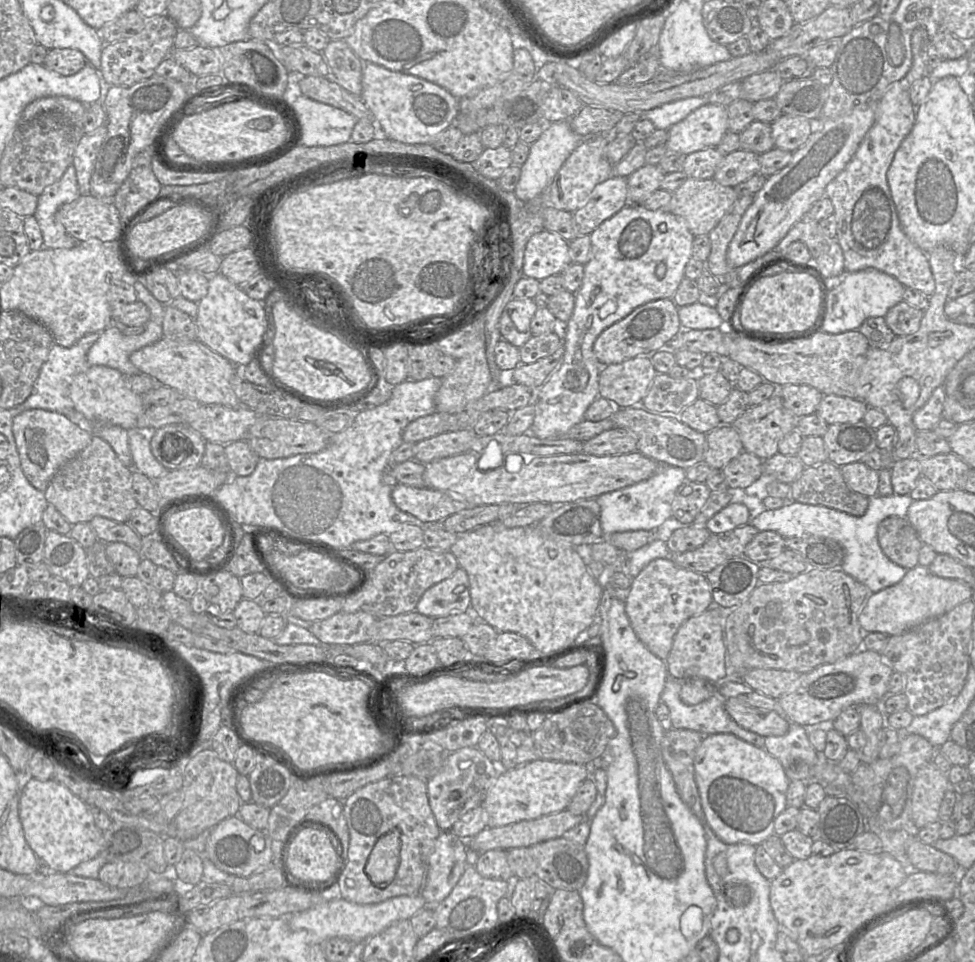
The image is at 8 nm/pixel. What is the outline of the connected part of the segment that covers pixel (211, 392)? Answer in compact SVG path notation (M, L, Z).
M163 337L133 352L129 359L142 374L152 377L159 385L176 390L181 397L195 400L201 405L242 406L232 389L236 366L199 340L176 342Z

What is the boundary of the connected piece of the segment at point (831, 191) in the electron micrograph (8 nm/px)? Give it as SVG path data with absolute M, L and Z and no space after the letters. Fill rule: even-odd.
M918 27L913 31L911 48L913 60L910 70L875 103L872 127L846 167L827 185L825 196L834 207L836 240L843 252L845 273L875 268L893 276L904 287L931 297L936 285L927 253L912 243L902 231L887 181L894 155L915 122L916 106L911 102L910 88L925 75L930 55L930 39L925 28Z

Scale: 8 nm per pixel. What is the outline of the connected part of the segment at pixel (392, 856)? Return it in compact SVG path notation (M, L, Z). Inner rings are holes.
M393 829L374 845L365 866L369 879L377 887L386 887L394 879L400 864L400 831Z

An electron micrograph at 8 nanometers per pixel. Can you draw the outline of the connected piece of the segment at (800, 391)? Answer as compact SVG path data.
M801 384L779 386L777 394L797 418L815 413L823 397L816 388Z

